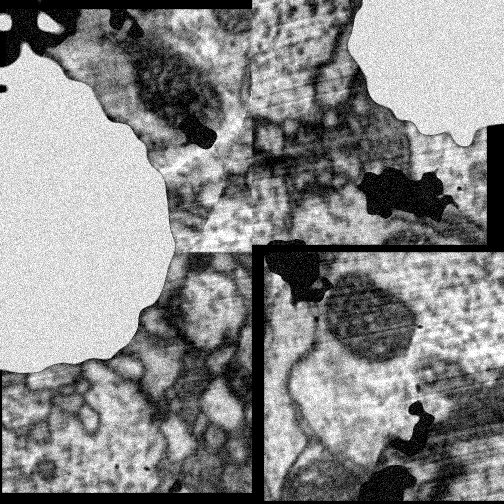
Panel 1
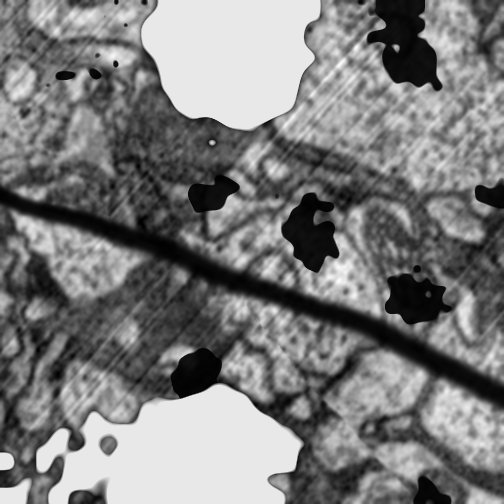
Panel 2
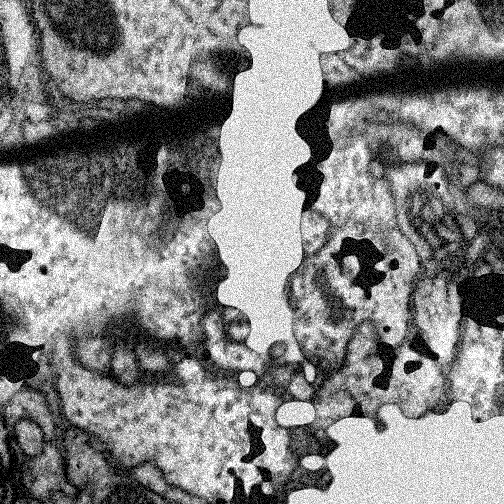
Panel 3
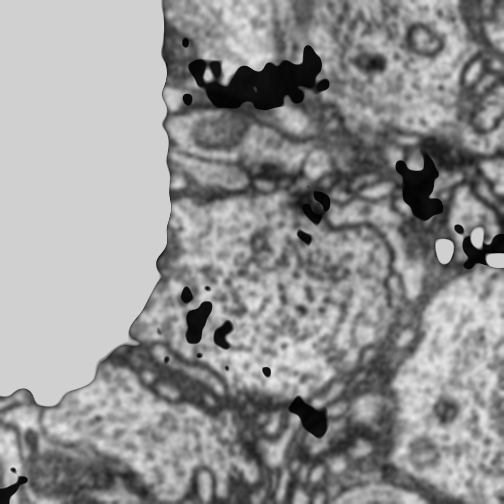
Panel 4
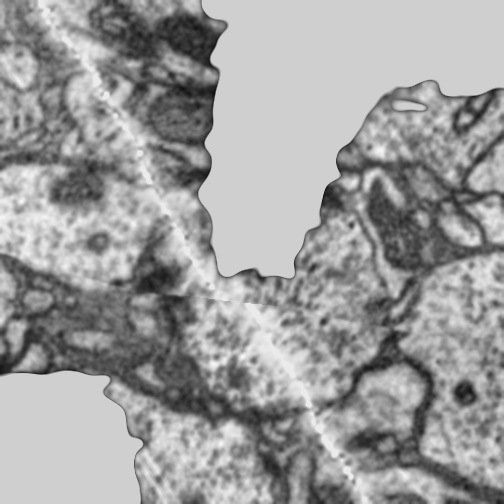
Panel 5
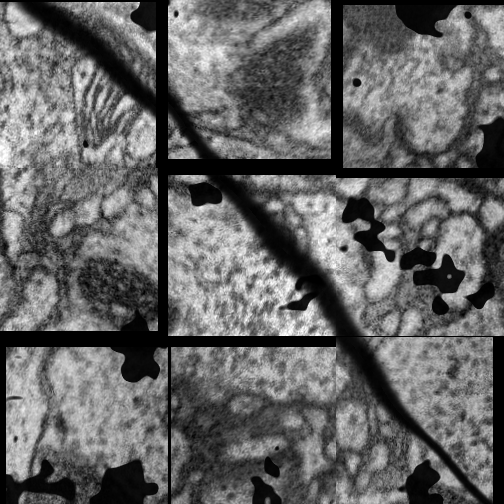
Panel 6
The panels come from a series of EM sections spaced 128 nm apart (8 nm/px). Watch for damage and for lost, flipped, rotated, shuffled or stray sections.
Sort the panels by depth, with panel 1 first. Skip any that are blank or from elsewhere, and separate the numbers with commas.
1, 6, 4, 5, 2, 3

